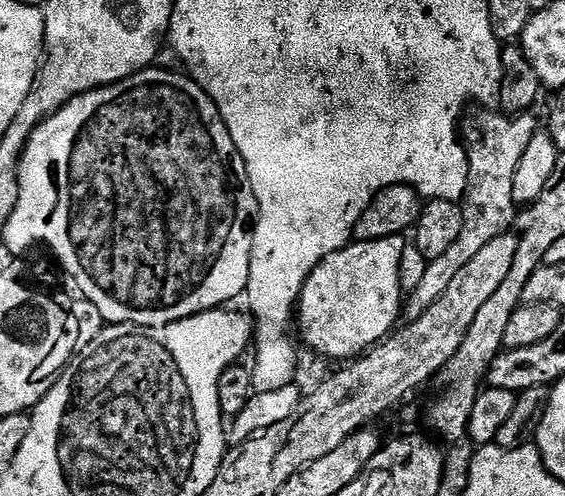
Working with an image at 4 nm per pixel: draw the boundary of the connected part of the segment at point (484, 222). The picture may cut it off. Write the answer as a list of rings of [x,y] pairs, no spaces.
[[[498,112],[483,126],[479,134],[479,142],[470,143],[467,152],[469,164],[469,180],[467,191],[463,194],[463,231],[457,236],[456,242],[437,260],[428,262],[425,277],[415,290],[410,291],[405,302],[405,314],[408,319],[421,317],[426,310],[433,308],[441,296],[445,296],[445,288],[453,284],[453,279],[462,272],[478,256],[485,244],[497,240],[497,236],[508,233],[515,225],[517,207],[513,200],[513,178],[517,166],[533,140],[541,124],[531,112]]]

